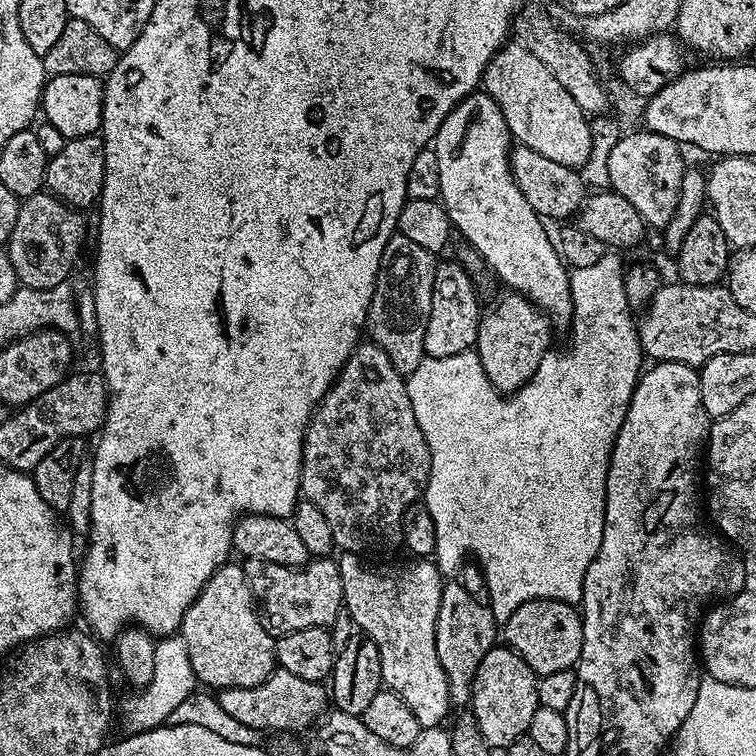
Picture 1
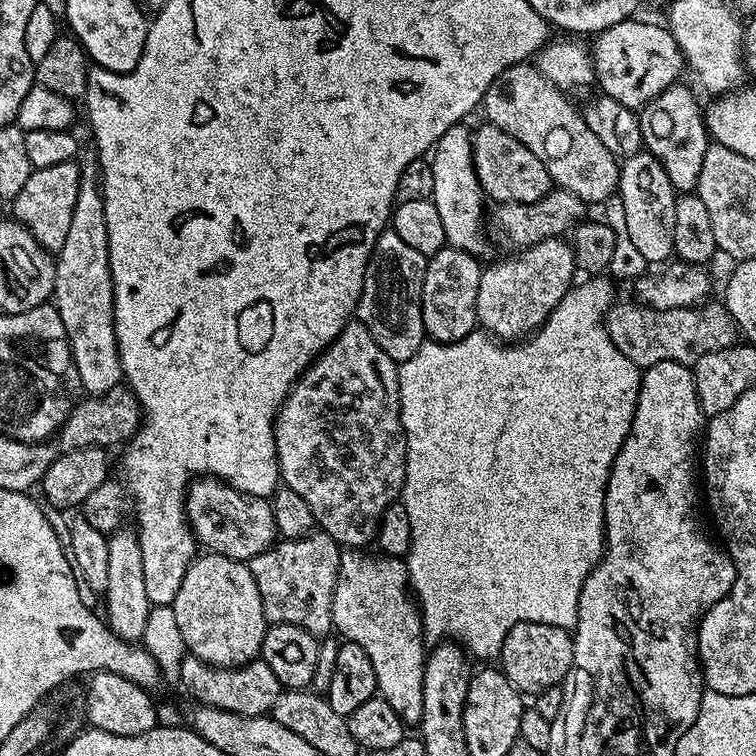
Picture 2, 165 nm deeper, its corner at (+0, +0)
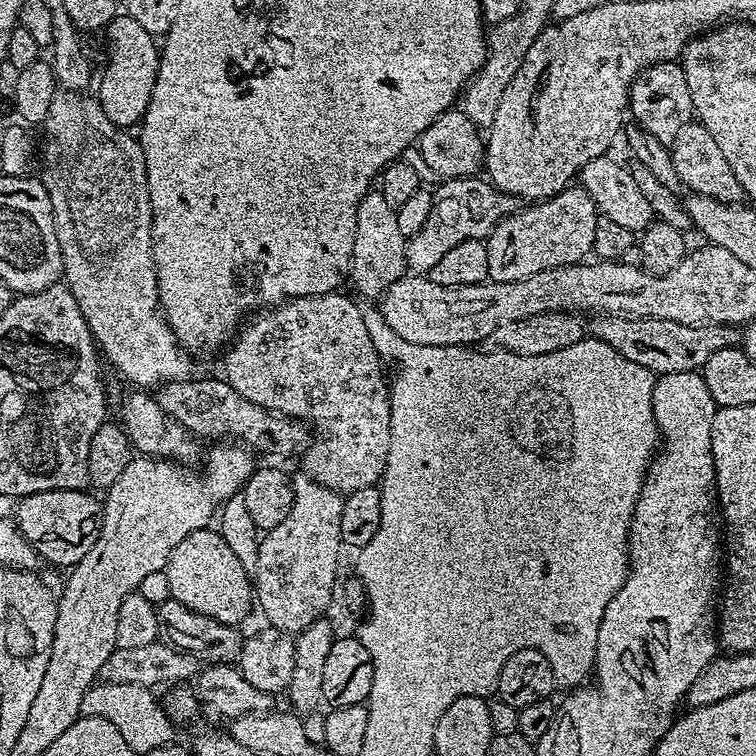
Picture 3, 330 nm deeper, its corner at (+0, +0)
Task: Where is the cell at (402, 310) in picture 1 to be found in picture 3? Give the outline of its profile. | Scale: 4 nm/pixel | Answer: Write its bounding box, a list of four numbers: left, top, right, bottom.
[350,190,406,298]

